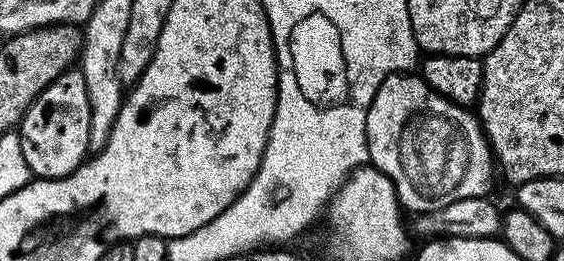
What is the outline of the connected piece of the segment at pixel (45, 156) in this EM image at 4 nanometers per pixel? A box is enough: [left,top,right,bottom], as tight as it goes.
[17,72,89,178]

